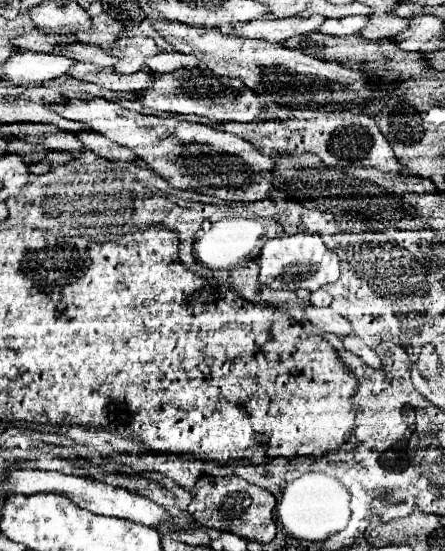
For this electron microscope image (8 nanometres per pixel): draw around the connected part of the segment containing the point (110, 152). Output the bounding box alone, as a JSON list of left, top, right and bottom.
[76,130,136,162]

